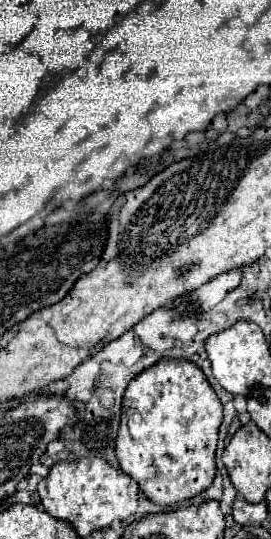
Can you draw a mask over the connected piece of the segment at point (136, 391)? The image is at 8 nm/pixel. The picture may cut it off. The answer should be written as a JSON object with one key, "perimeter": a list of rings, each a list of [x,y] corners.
{"perimeter":[[[162,359],[134,377],[122,399],[122,423],[116,437],[120,469],[136,479],[156,505],[172,505],[206,491],[216,473],[216,441],[222,403],[206,375],[192,361]]]}

